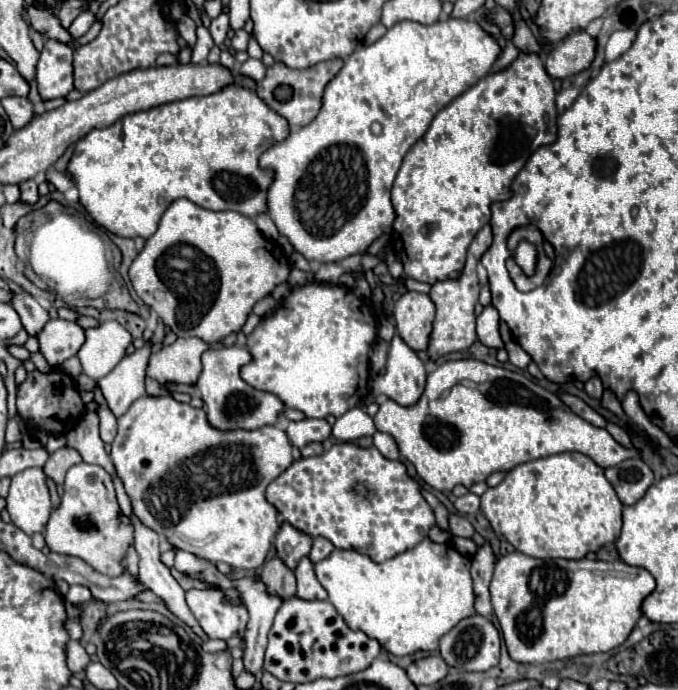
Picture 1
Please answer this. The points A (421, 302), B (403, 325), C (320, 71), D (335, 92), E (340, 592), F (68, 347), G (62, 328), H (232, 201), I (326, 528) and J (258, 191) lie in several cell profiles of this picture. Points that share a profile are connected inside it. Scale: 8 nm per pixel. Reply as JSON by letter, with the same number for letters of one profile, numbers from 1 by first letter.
{"A":1,"B":1,"C":2,"D":3,"E":4,"F":5,"G":5,"H":6,"I":7,"J":6}

